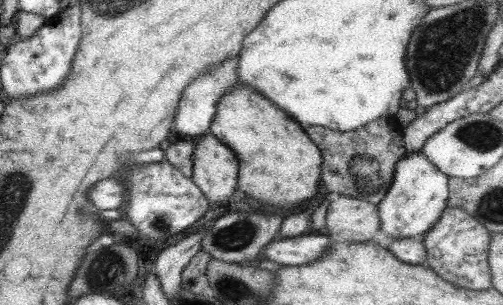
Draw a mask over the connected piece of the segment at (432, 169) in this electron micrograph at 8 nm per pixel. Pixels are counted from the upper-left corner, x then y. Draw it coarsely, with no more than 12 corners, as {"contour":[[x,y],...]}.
{"contour":[[426,157],[395,164],[377,203],[390,239],[424,235],[446,209],[449,177]]}

